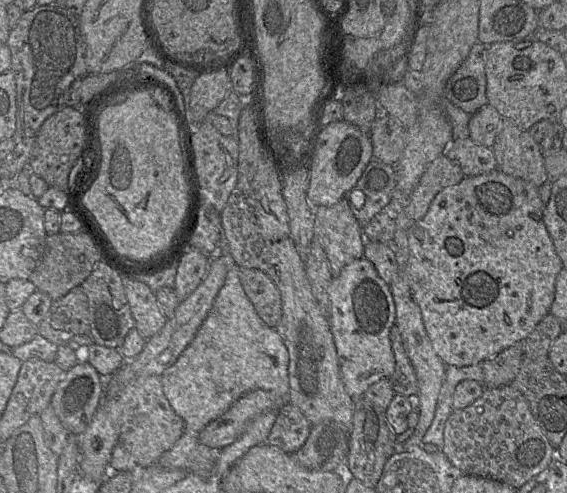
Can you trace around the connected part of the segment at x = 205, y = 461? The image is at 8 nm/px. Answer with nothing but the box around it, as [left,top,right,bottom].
[158,262,289,476]

